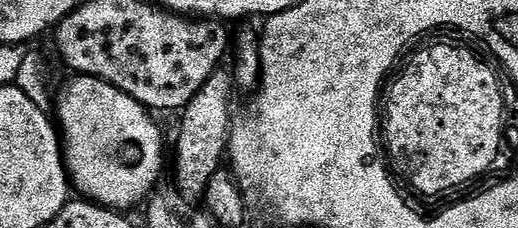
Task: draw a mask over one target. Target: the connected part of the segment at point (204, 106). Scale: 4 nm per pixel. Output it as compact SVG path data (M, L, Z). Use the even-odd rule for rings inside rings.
M215 71L181 112L183 121L179 124L179 137L175 140L175 188L187 200L202 201L209 178L220 172L225 164L229 139L227 99L233 93L233 81L232 73L223 71Z

